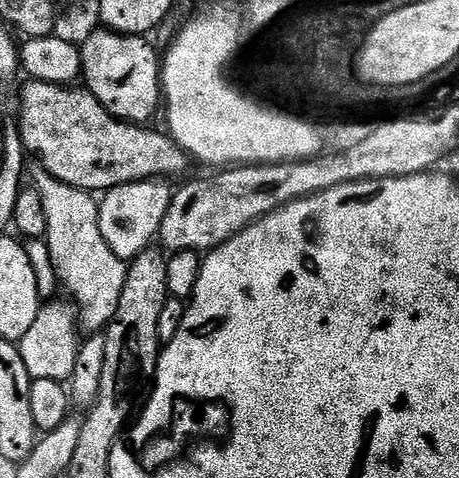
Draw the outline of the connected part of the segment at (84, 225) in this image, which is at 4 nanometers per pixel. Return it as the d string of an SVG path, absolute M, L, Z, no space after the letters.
M41 166L34 168L32 172L33 185L39 192L43 204L47 224L44 244L48 246L50 262L63 286L76 296L78 301L82 302L82 314L79 313L78 316L79 325L81 327L84 325L88 332L103 331L117 315L119 298L122 288L126 284L127 263L115 256L100 234L97 220L99 201L91 193L59 182L54 176L48 175Z

